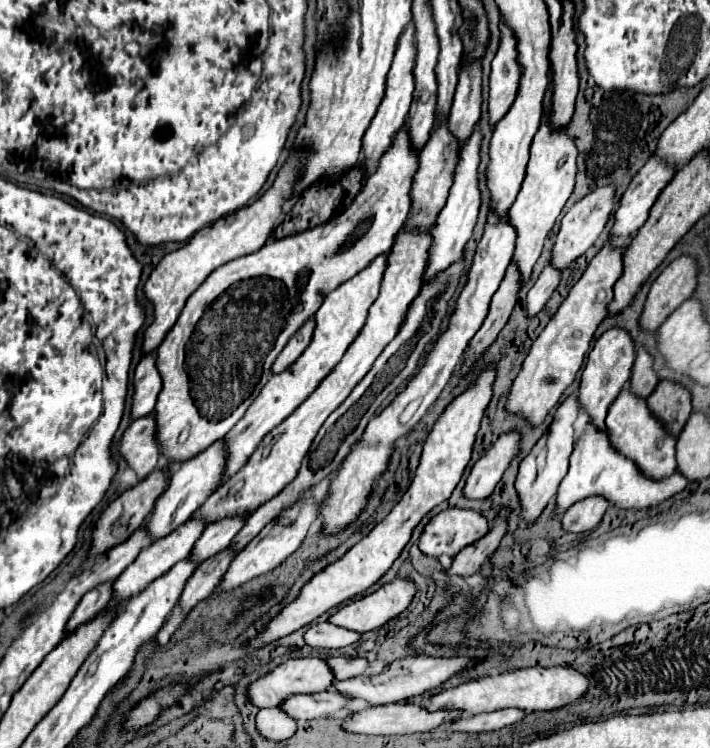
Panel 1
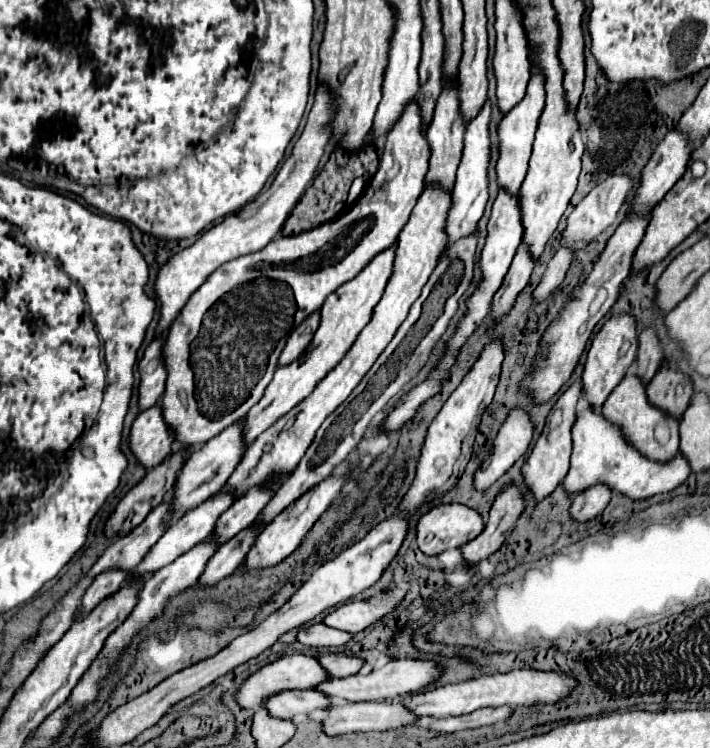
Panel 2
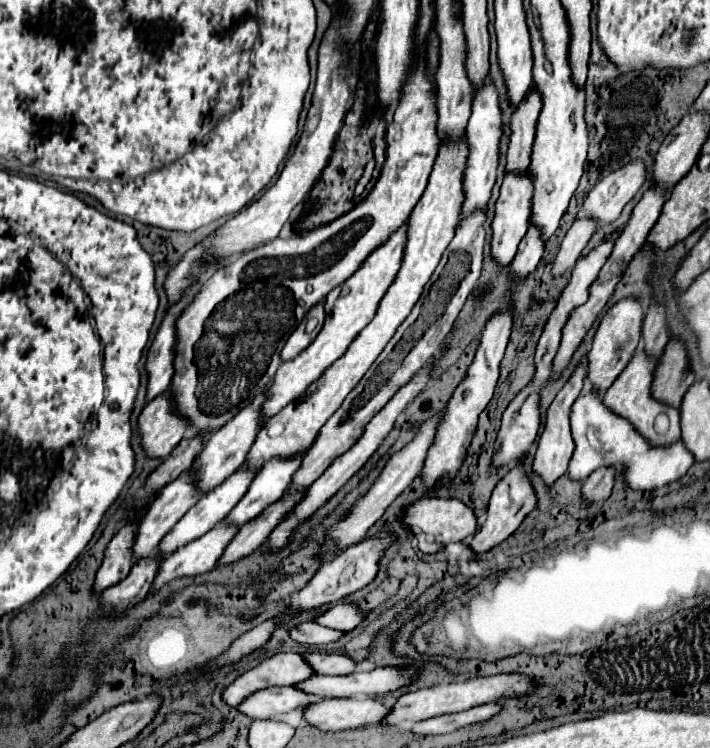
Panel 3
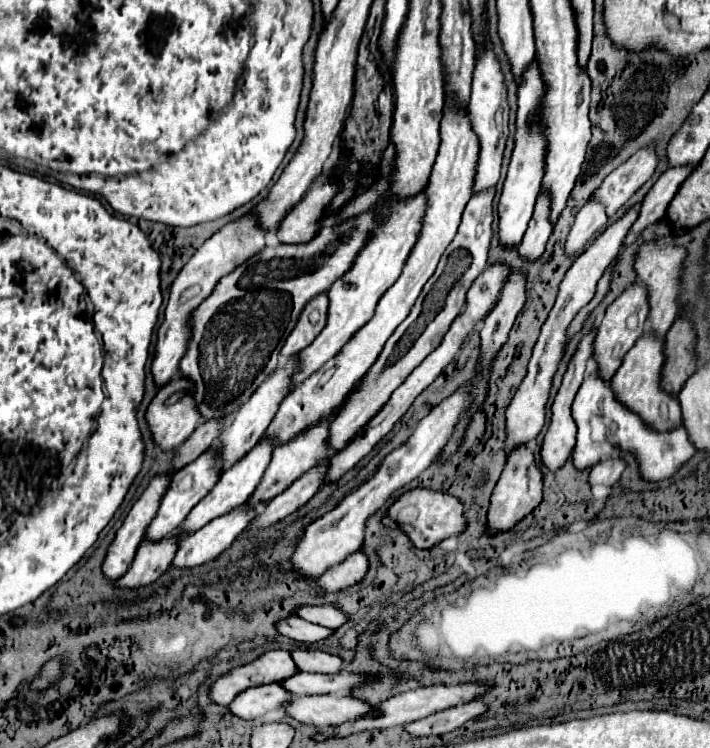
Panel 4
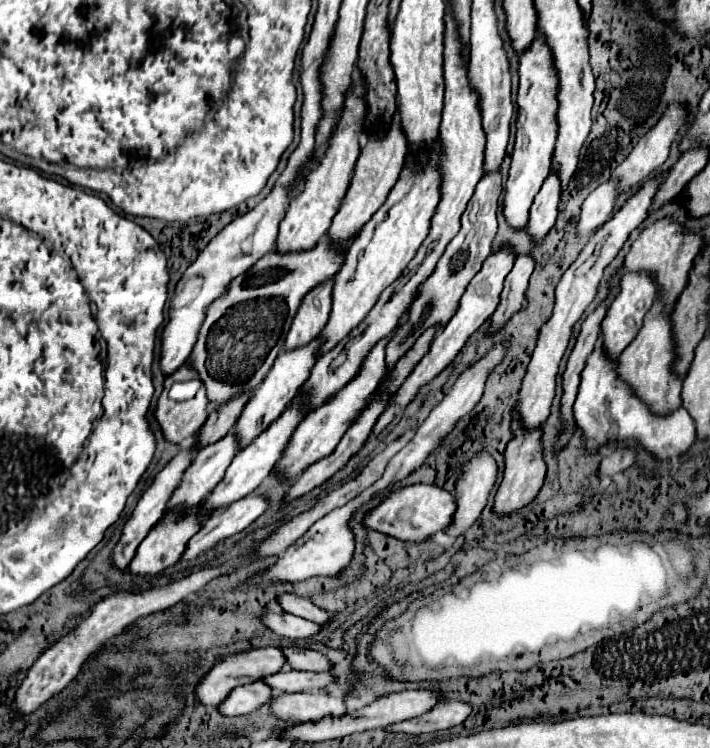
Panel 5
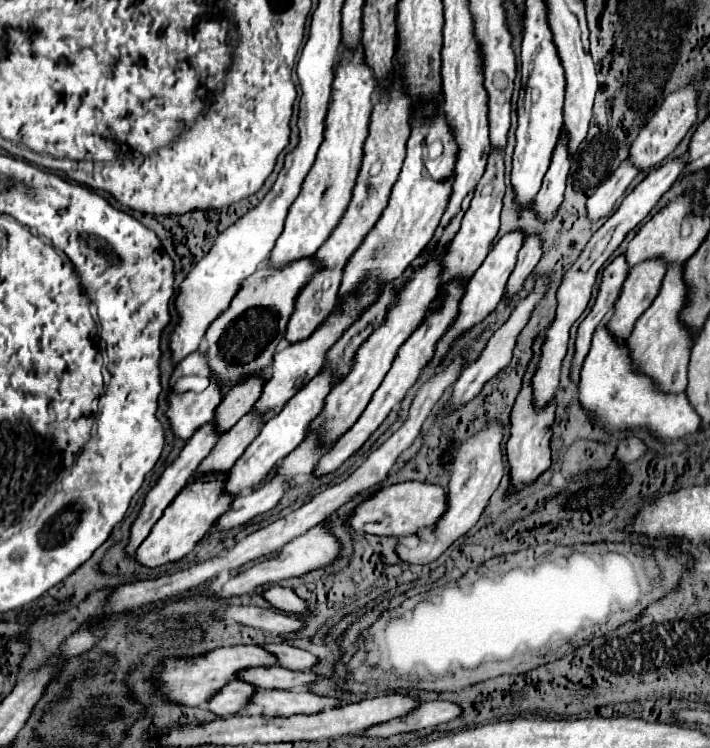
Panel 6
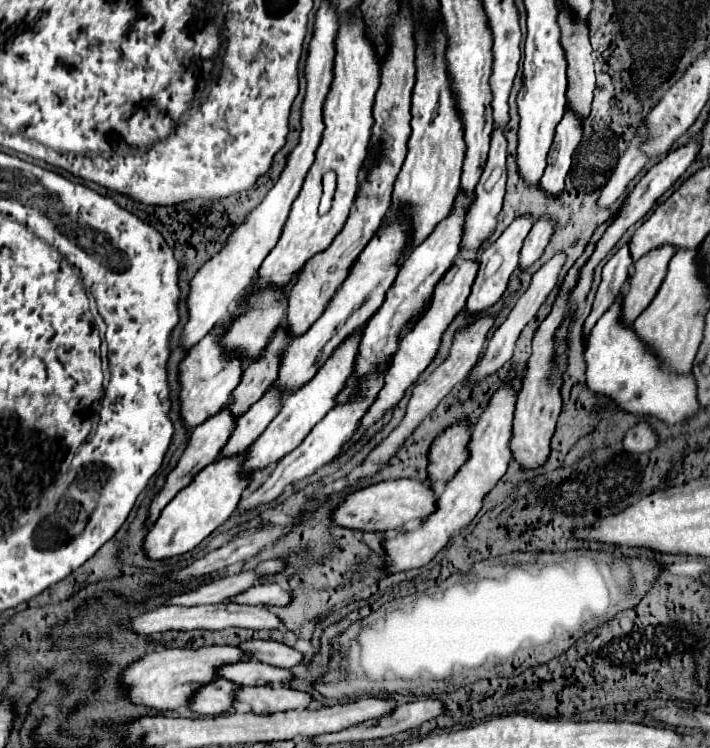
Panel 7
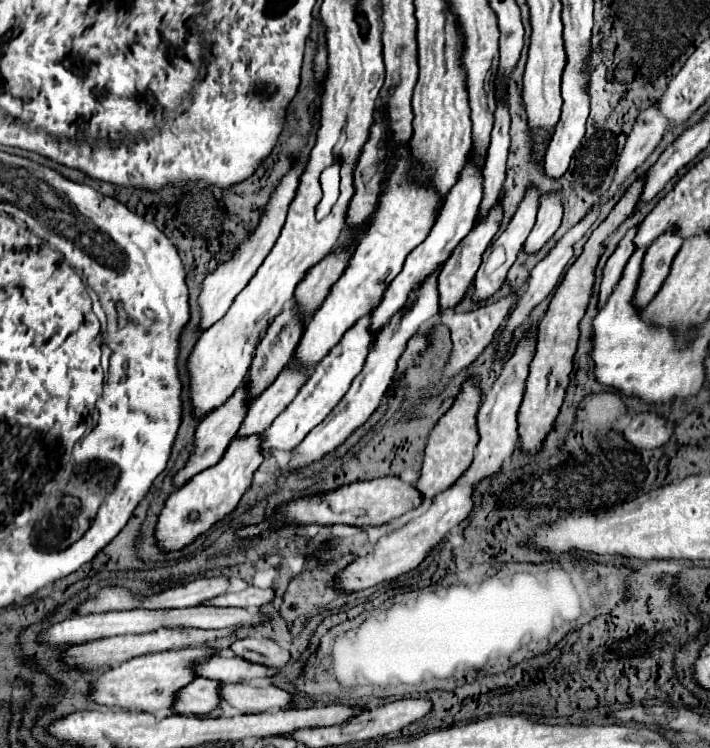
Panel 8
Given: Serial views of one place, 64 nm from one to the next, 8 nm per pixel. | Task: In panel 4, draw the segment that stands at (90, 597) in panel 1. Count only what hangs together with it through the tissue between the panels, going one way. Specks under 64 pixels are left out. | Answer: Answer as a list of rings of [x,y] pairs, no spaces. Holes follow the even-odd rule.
[[[170,474],[156,476],[146,488],[146,492],[140,496],[140,500],[132,506],[124,524],[118,528],[112,544],[108,546],[108,552],[102,564],[102,572],[108,580],[112,582],[118,580],[130,568],[134,554],[138,550],[138,544],[142,542],[144,530],[154,518],[168,482],[170,482]]]

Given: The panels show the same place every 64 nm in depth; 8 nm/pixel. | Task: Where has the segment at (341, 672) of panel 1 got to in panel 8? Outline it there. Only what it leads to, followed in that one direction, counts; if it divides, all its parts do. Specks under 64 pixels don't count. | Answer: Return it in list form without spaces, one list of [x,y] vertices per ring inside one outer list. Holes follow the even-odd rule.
[[[244,638],[244,640],[236,640],[230,650],[236,656],[246,658],[248,662],[256,662],[256,664],[264,664],[264,666],[272,666],[272,668],[282,668],[292,660],[292,654],[278,646],[274,640],[268,638]]]

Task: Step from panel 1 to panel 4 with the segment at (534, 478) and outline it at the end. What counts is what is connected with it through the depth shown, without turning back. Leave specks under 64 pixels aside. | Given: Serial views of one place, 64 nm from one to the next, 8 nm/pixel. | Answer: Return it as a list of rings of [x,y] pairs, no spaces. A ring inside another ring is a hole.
[[[586,334],[582,344],[578,346],[578,352],[574,354],[574,358],[570,360],[570,366],[568,366],[568,372],[564,374],[564,380],[562,380],[562,386],[552,402],[552,416],[550,416],[550,426],[548,426],[548,432],[544,436],[544,442],[542,442],[542,450],[540,450],[540,462],[550,470],[550,472],[558,472],[566,462],[568,458],[572,456],[572,450],[574,450],[574,442],[576,442],[576,424],[570,416],[570,406],[574,402],[574,396],[578,392],[578,388],[582,386],[582,380],[584,380],[584,372],[586,372],[586,362],[588,358],[592,356],[592,340],[594,336],[592,334]]]

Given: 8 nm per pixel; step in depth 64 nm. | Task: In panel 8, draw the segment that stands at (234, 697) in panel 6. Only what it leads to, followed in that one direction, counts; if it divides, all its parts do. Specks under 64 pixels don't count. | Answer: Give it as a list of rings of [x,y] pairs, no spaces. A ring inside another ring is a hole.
[[[196,678],[192,684],[188,684],[178,692],[174,712],[188,716],[210,714],[222,702],[222,698],[218,696],[218,688],[222,688],[222,684],[218,684],[216,680]]]

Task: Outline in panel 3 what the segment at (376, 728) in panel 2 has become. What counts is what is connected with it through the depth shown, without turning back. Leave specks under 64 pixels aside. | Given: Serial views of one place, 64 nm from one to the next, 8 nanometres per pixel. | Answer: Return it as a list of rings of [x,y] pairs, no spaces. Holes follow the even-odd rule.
[[[324,698],[304,710],[304,718],[322,732],[378,726],[388,714],[390,706],[372,698]]]

